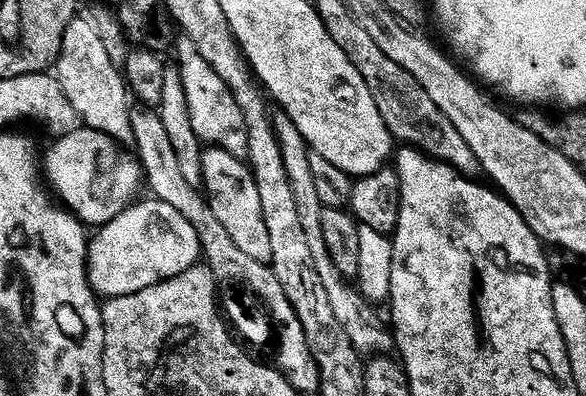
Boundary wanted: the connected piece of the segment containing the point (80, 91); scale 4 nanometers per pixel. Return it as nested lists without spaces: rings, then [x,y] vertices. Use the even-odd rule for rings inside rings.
[[[76,17],[68,29],[64,29],[60,53],[52,71],[60,89],[64,89],[64,97],[72,101],[72,107],[85,126],[112,137],[119,145],[129,144],[133,140],[130,124],[132,99],[128,94],[128,86],[119,64],[108,57],[108,49],[104,49],[104,43],[100,41],[100,33],[93,18]]]

